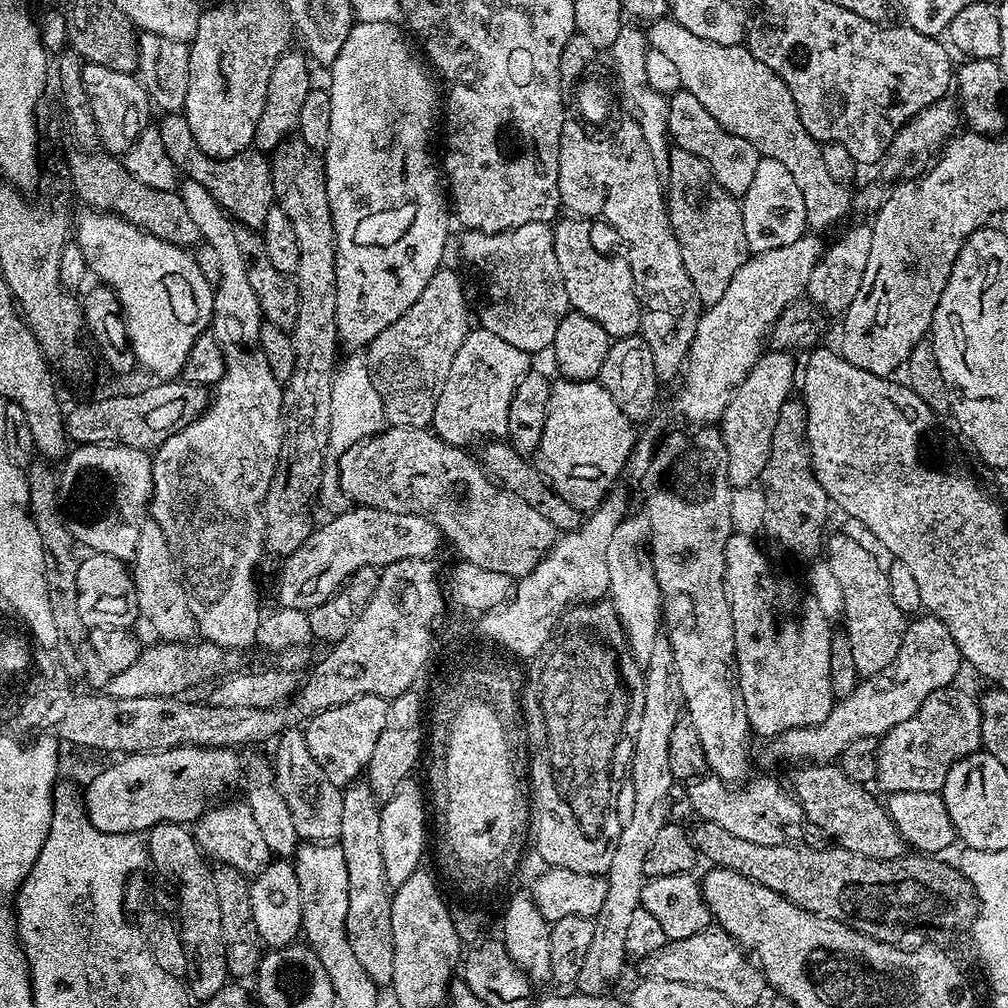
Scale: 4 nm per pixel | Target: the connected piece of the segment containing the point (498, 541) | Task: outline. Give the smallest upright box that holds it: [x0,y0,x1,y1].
[338,426,558,578]

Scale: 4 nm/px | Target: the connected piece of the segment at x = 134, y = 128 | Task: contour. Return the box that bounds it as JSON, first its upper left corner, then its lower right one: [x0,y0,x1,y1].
[82,63,150,157]

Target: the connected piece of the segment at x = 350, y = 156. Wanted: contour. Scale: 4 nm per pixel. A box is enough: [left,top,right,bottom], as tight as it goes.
[322,22,450,350]

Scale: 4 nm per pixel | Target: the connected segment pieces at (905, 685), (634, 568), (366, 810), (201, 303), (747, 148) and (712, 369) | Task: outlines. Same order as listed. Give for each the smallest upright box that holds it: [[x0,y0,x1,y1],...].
[[771,615,962,766],[608,515,662,662],[338,782,394,986],[74,210,213,378],[668,90,762,198],[676,234,825,425]]

